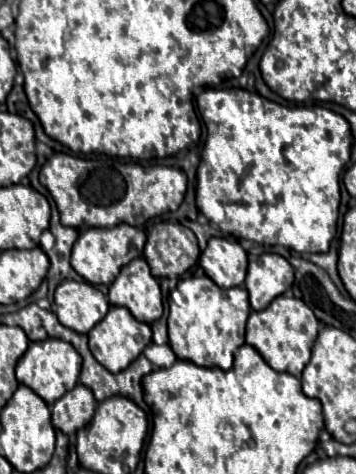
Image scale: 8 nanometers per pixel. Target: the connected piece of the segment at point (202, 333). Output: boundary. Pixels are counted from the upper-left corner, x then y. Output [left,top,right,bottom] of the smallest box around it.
[168,275,251,371]

